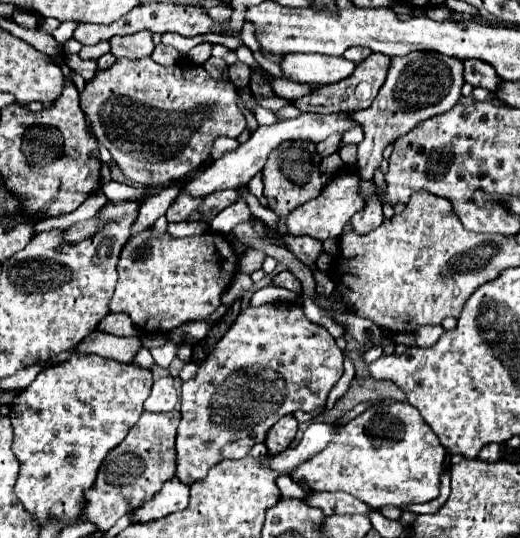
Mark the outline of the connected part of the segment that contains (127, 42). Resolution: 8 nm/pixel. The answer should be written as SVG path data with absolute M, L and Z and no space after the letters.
M137 32L131 36L117 36L111 38L111 52L115 58L143 58L151 56L155 44L149 32Z

